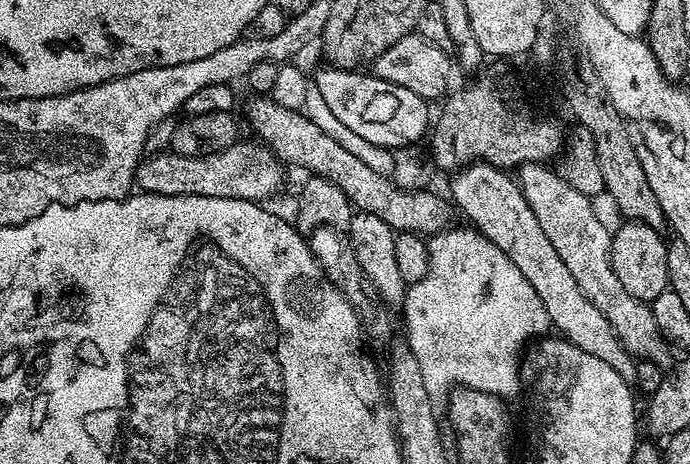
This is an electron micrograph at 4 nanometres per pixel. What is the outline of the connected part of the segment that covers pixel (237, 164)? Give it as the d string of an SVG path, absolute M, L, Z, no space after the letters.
M237 142L208 156L183 156L171 150L145 155L136 166L135 187L155 196L213 196L264 202L280 184L282 165L265 144L251 143Z

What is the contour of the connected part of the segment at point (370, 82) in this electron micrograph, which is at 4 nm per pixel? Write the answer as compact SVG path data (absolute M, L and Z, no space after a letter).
M324 66L314 76L314 87L322 94L326 106L330 106L342 126L354 130L358 138L366 138L366 142L379 148L407 148L420 142L423 136L425 139L429 131L429 105L421 96L406 90L406 86L394 86L394 82L386 82L367 71L337 70L332 66Z

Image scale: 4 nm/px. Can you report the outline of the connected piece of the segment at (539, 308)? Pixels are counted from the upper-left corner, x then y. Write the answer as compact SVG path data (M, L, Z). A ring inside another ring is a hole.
M449 226L427 241L426 274L405 291L402 301L404 324L408 327L406 339L414 350L414 358L418 358L429 396L439 397L439 392L452 384L509 398L522 385L520 351L527 340L535 341L547 333L544 331L549 331L548 315L534 286L522 278L522 270L518 270L518 266L514 266L514 262L510 262L510 258L481 232L471 226L463 227Z

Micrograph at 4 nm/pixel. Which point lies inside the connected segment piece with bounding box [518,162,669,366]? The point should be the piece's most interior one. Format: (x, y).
(566, 216)

